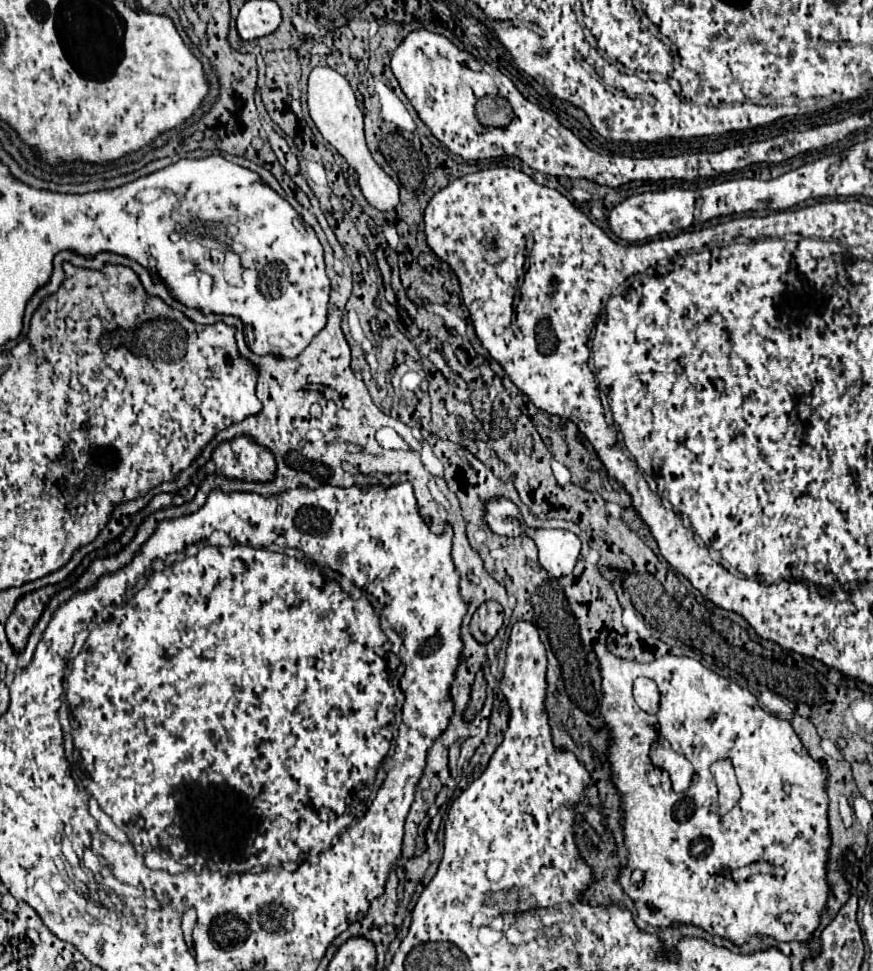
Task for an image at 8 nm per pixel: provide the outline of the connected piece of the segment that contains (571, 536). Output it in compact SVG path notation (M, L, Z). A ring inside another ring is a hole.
M529 529L537 537L538 560L551 577L565 577L573 571L581 541L575 533L565 529Z

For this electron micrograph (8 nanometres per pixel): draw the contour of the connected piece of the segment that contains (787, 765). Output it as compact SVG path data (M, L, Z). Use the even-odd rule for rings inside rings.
M599 643L595 647L595 653L597 653L597 659L599 659L599 675L601 675L601 691L603 691L603 697L601 697L601 705L599 705L599 713L603 717L603 729L607 731L609 735L609 765L611 765L611 781L617 789L617 793L621 795L621 811L623 811L623 835L625 835L625 847L629 851L627 855L627 865L623 865L623 869L619 871L619 885L623 887L623 891L631 897L631 901L635 903L637 907L637 915L639 919L643 919L647 925L651 927L657 927L657 929L667 929L667 927L673 927L673 925L695 925L695 927L701 927L703 931L707 931L709 935L713 937L725 937L729 941L733 941L735 945L745 945L751 941L751 937L771 937L775 941L797 941L797 943L809 943L813 939L813 933L815 929L819 927L821 923L821 915L825 911L825 901L829 897L829 889L831 889L831 883L827 879L827 853L831 849L831 833L829 833L829 821L827 821L827 809L829 809L829 797L825 793L825 781L829 779L829 771L819 763L815 761L807 749L803 747L801 739L797 737L797 733L793 731L791 723L789 721L783 721L779 717L775 717L773 713L765 711L759 707L757 703L757 697L753 693L749 693L747 689L739 687L737 683L733 681L727 681L723 677L719 677L717 673L713 673L711 669L703 667L699 661L695 659L689 659L689 657L673 657L673 655L665 655L661 659L655 659L651 663L635 663L635 661L627 661L627 659L621 659L617 655L613 655L609 651L609 647L605 643ZM651 677L657 687L659 687L659 695L661 695L661 701L659 701L659 711L655 715L649 715L645 711L639 709L639 705L635 703L633 695L631 695L631 687L636 678ZM711 713L717 713L717 721L711 723L709 721L709 715ZM653 737L665 737L665 741L671 743L673 751L681 753L683 757L687 757L697 775L693 777L691 781L691 787L689 791L685 793L675 793L673 787L671 787L671 781L669 781L669 775L667 773L661 773L661 769L657 769L657 765L653 765L653 761L649 761L649 753L651 753L651 745L653 745ZM719 759L731 759L733 761L733 767L735 767L735 773L737 773L737 779L739 779L739 785L741 785L741 791L743 791L743 797L741 801L735 805L735 809L731 809L725 817L719 817L717 815L717 785L713 781L713 775L709 771L709 767L719 761ZM785 785L791 787L789 793L785 793ZM747 863L769 863L781 866L785 869L785 877L778 877L774 874L770 875L751 875L747 881L743 881L741 885L733 881L731 873L725 873L725 875L717 875L719 869L727 867L727 869L735 869L735 867L743 867ZM639 867L643 871L643 879L639 881L639 885L633 885L631 883L631 873L629 869L635 869Z

